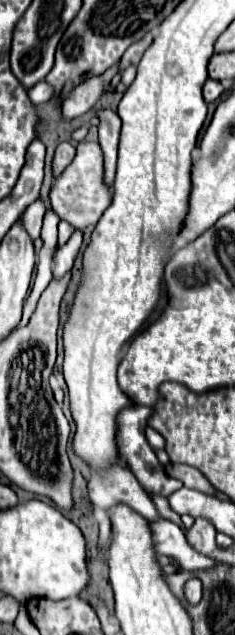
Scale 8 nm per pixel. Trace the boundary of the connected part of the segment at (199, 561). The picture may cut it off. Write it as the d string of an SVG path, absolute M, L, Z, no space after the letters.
M156 520L156 522L148 522L148 524L154 534L152 546L154 546L156 554L174 556L182 564L182 570L206 570L206 568L216 566L216 560L206 558L206 556L194 552L194 548L190 548L190 544L186 542L178 524L174 524L170 520Z

